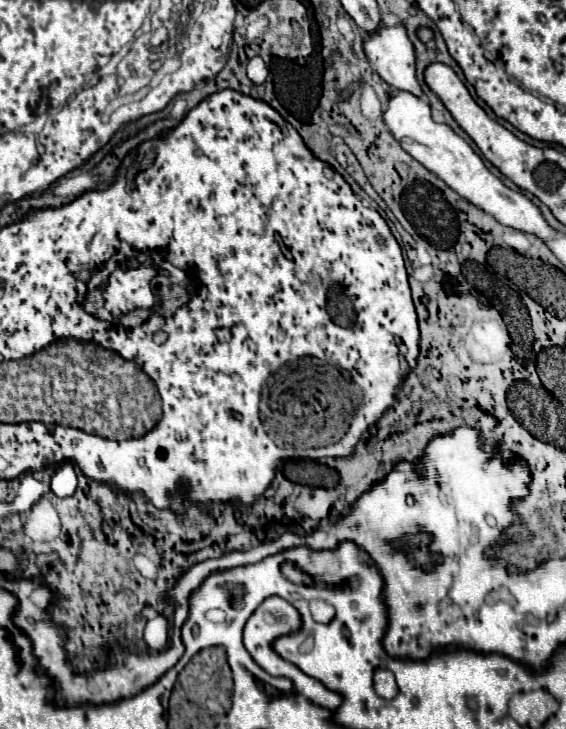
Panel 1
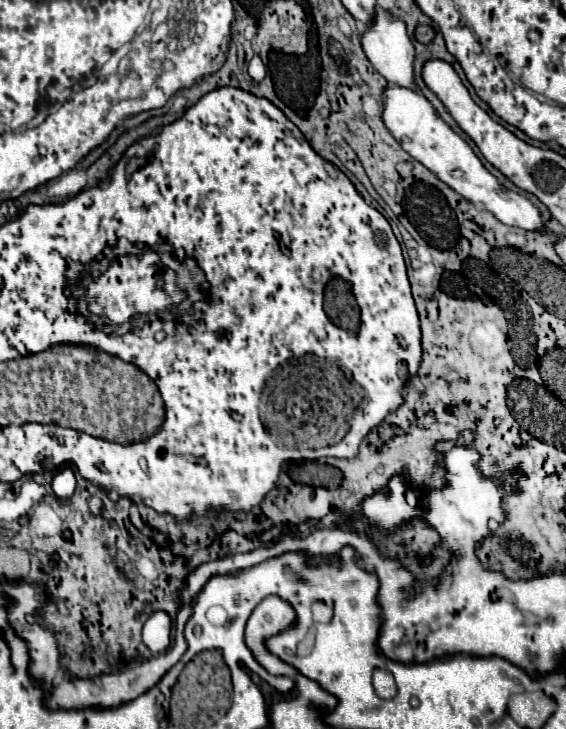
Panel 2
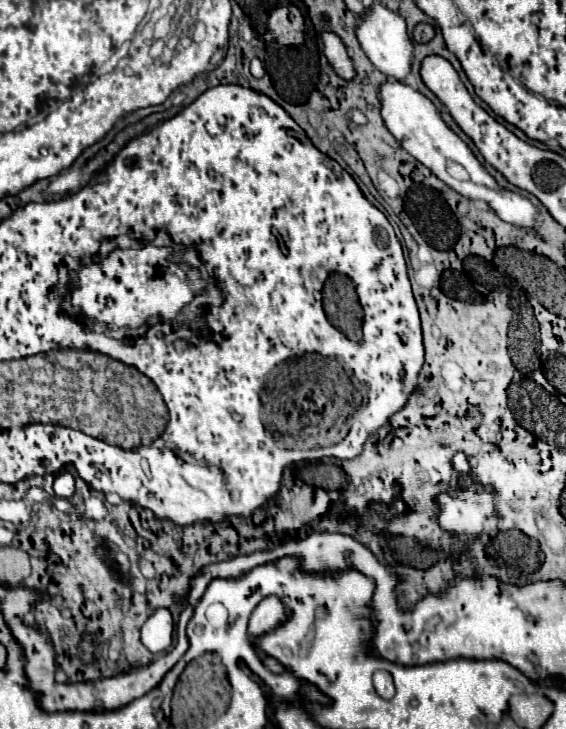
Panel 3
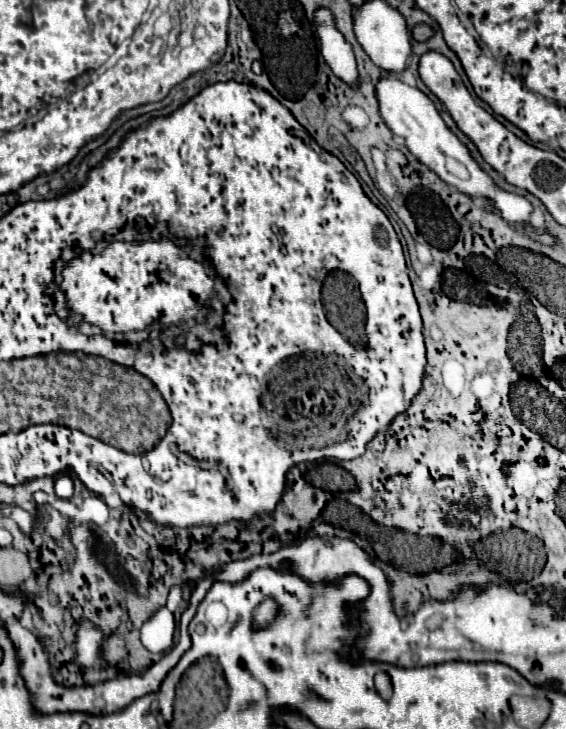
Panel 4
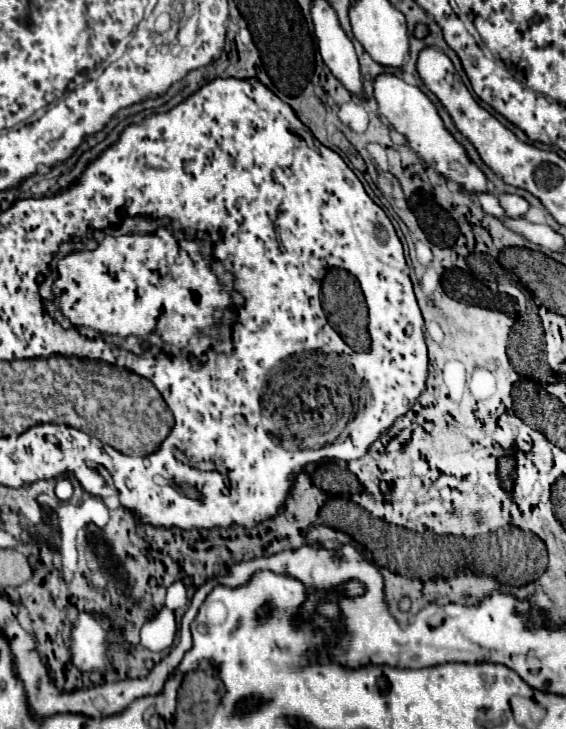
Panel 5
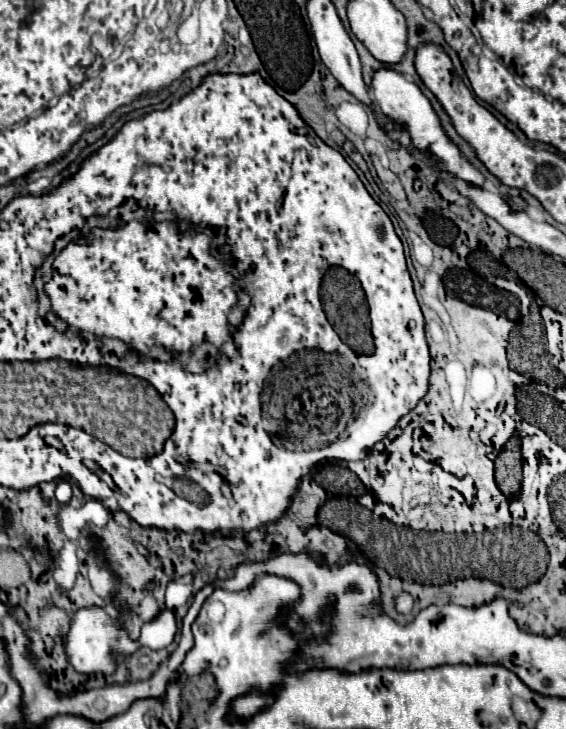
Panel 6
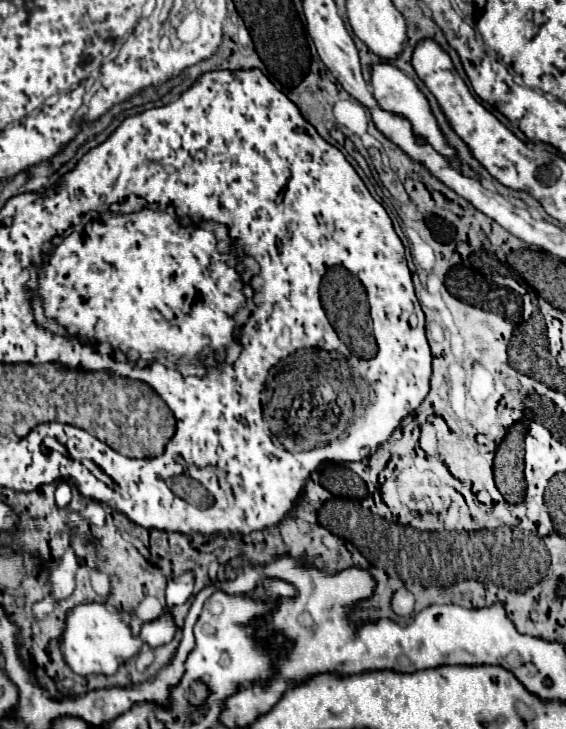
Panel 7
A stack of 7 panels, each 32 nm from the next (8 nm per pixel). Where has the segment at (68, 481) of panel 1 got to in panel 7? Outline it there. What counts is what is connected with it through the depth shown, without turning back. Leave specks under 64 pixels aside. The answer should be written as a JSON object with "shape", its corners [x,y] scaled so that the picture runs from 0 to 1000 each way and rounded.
{"shape":[[[106,661],[99,669],[99,694],[117,697],[124,691],[124,667],[117,661]]]}

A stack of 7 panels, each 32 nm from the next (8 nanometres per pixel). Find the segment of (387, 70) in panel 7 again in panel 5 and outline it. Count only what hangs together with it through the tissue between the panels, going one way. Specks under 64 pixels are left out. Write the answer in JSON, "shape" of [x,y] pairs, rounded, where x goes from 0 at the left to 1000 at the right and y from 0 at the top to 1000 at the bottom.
{"shape":[[[675,99],[661,110],[661,137],[668,140],[668,154],[686,170],[717,187],[721,200],[742,211],[774,239],[781,239],[788,247],[802,247],[827,263],[859,263],[859,241],[852,233],[834,225],[820,209],[820,203],[799,189],[799,184],[784,176],[767,143],[756,137],[756,132],[728,115],[717,115],[703,102]]]}

